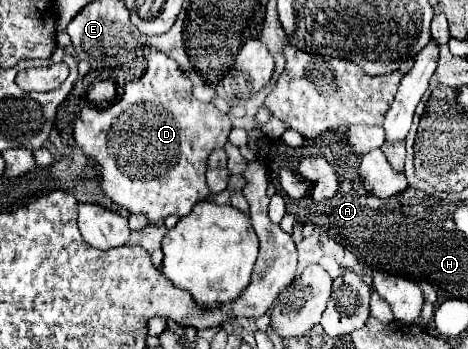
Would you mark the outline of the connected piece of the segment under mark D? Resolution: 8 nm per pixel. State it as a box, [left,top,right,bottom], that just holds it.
[73,46,231,222]

